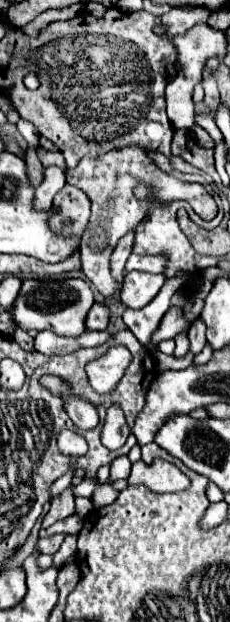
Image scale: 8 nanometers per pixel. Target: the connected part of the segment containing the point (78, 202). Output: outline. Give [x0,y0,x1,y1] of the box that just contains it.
[48,183,91,238]

